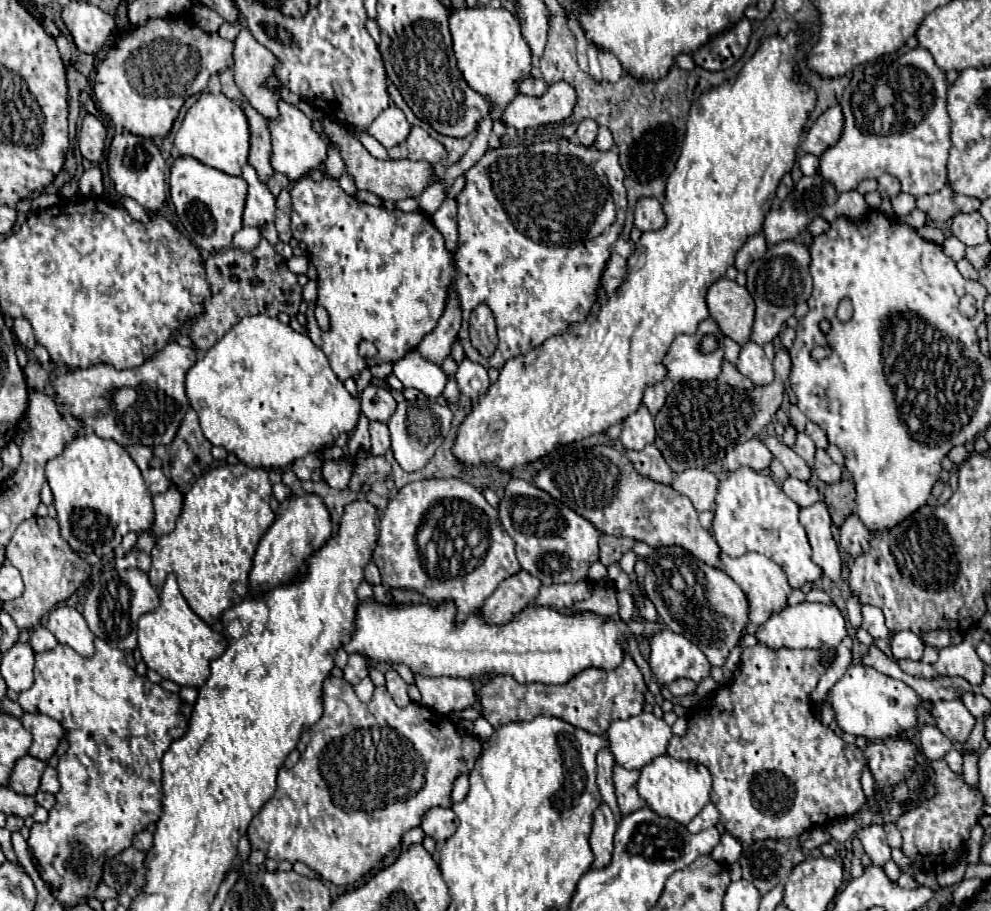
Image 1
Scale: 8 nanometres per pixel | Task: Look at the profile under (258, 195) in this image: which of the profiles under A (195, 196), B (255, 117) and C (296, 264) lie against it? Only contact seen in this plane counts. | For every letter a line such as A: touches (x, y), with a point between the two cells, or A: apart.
A: touches (245, 199)
B: touches (256, 173)
C: apart

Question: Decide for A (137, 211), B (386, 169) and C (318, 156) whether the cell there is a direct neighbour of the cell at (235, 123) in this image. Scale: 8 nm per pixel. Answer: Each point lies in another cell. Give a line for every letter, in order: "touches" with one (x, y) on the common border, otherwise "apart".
A: apart
B: apart
C: apart

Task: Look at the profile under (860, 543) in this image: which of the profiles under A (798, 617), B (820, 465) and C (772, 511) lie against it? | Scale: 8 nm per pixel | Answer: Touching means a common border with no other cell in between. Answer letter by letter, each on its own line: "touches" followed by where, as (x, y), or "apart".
A: apart
B: apart
C: apart

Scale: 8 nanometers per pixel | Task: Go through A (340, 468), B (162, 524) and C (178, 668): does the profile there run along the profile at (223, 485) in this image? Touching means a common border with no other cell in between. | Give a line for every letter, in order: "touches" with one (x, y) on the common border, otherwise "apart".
A: apart
B: touches (176, 519)
C: touches (185, 598)

